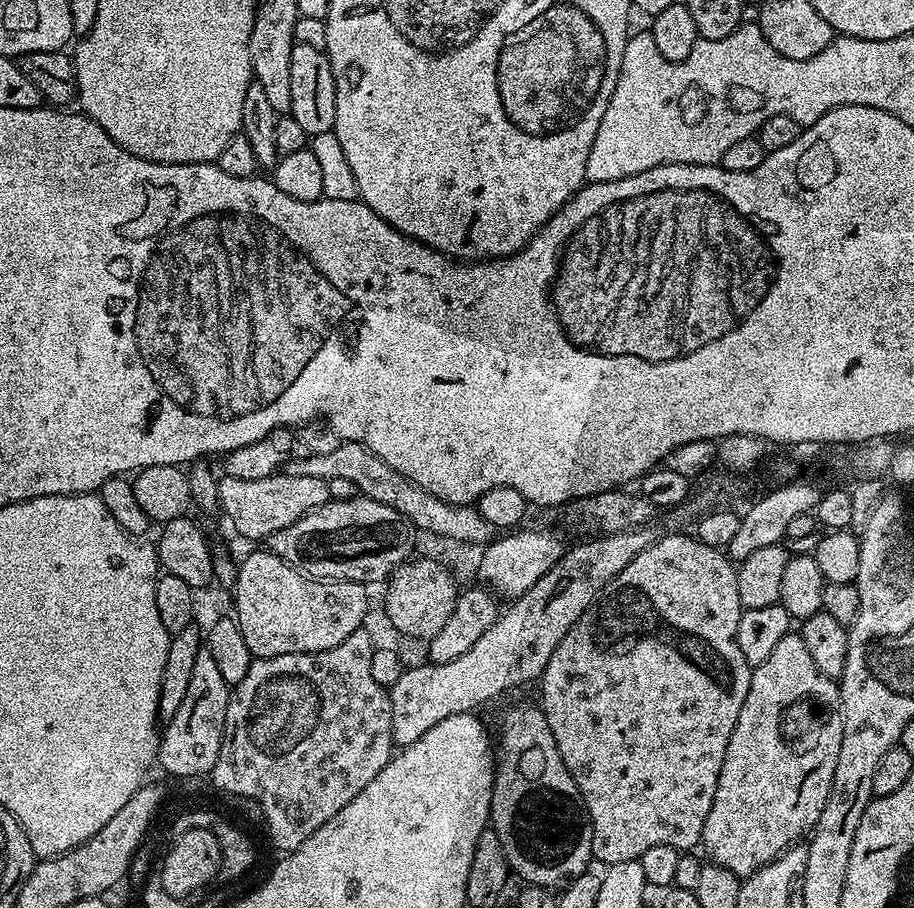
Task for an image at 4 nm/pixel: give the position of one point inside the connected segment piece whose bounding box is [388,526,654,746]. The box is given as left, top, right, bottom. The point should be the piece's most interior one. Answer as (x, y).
(514, 651)

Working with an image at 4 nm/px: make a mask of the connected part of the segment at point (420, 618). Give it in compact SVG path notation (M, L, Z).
M409 558L397 566L386 581L384 612L388 620L404 636L428 642L450 619L458 595L456 580L449 569L434 558Z

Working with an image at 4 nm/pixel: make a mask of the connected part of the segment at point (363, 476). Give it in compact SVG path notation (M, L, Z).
M341 442L338 450L334 450L334 454L318 454L317 456L309 454L304 460L299 461L298 472L301 476L313 476L327 481L330 478L346 478L354 482L359 495L369 496L374 502L382 502L382 506L390 506L398 510L398 514L402 514L412 523L413 529L429 532L435 536L454 538L457 545L480 544L479 546L484 546L493 539L492 525L482 516L476 506L447 504L434 498L434 494L422 490L422 486L410 482L410 478L398 474L398 470L386 466L382 458L378 458L362 444Z

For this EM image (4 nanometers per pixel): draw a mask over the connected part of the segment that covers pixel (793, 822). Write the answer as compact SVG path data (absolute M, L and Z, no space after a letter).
M789 634L779 640L778 646L766 657L766 662L755 665L750 678L750 690L746 694L746 702L742 702L742 710L738 714L738 722L734 726L734 734L730 734L730 742L726 746L726 758L722 762L722 770L718 774L718 786L714 794L714 802L710 814L706 814L706 826L702 826L700 844L708 851L707 859L718 867L730 870L741 878L754 874L762 866L782 855L801 838L807 837L815 828L818 818L828 801L828 795L834 782L834 766L838 766L838 750L842 750L842 726L844 715L840 709L840 690L837 681L822 674L818 666L814 666L814 658L810 650L806 650L806 642L798 634Z

